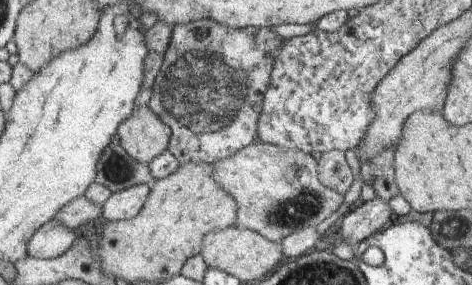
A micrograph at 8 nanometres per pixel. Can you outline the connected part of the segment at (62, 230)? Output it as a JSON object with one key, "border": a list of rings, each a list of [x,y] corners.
{"border":[[[48,221],[37,230],[27,247],[29,256],[34,258],[56,258],[63,255],[77,241],[73,230],[59,221]]]}

